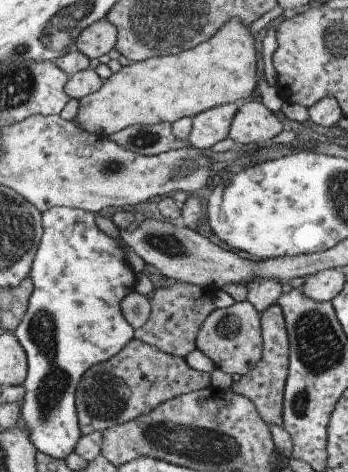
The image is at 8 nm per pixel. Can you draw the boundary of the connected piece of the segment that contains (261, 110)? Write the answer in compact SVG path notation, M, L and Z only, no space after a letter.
M247 101L239 106L230 121L228 138L236 145L266 144L281 132L282 124L261 102Z

